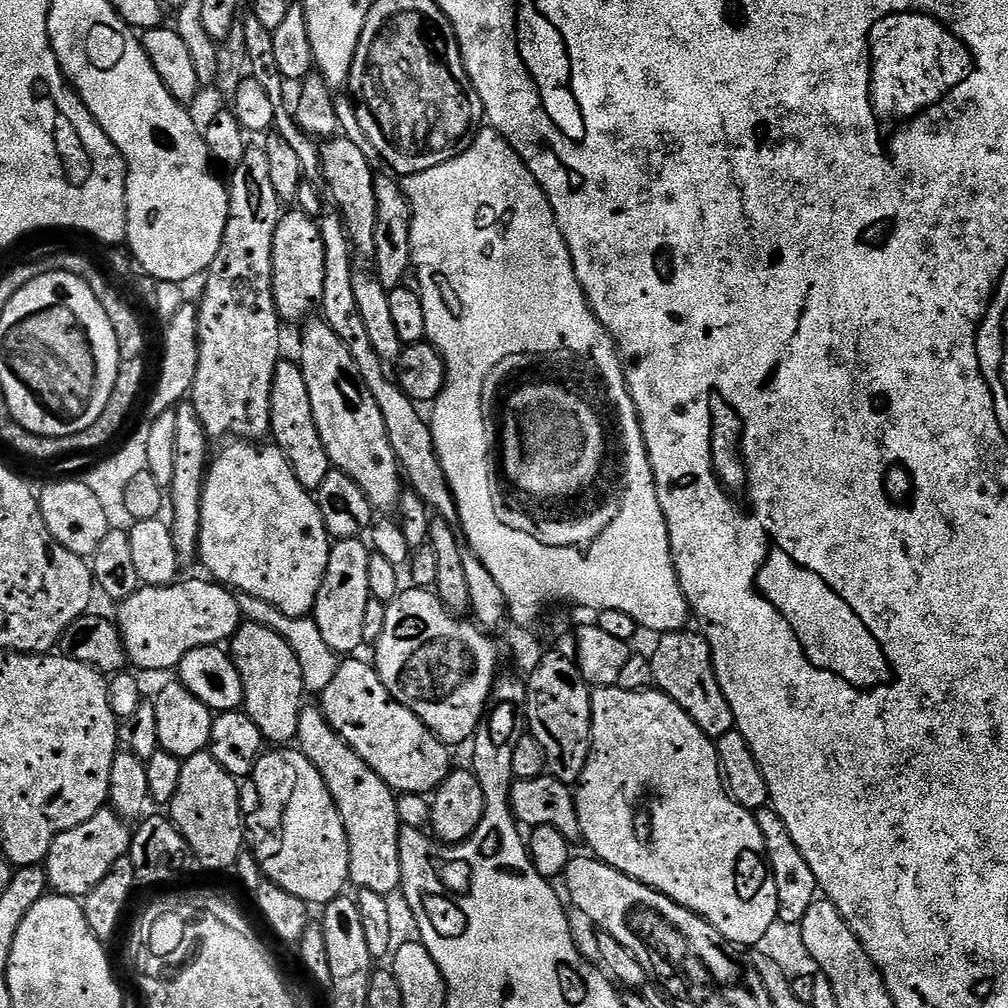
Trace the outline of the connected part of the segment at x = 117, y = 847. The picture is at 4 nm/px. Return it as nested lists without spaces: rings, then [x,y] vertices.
[[[105,806],[86,818],[86,822],[58,834],[50,846],[46,861],[49,889],[57,896],[88,896],[90,890],[94,890],[94,886],[110,874],[110,866],[114,866],[118,858],[128,855],[132,848],[132,833],[129,821]]]

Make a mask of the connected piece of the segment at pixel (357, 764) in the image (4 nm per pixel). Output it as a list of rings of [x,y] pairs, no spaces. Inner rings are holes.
[[[306,706],[298,718],[295,738],[298,751],[322,774],[334,798],[348,839],[348,879],[357,889],[374,890],[386,897],[401,887],[402,862],[398,854],[399,818],[397,793],[336,733],[319,707]]]

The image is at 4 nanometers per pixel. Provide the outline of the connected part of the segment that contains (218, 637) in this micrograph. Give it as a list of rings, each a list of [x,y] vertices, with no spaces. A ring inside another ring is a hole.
[[[207,579],[183,580],[166,588],[142,586],[119,605],[120,637],[133,669],[141,668],[144,672],[179,669],[190,650],[223,645],[240,628],[242,617],[235,591]]]

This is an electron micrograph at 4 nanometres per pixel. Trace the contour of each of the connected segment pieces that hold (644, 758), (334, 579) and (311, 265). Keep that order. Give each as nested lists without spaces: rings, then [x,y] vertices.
[[[598,688],[592,694],[592,749],[588,755],[586,766],[582,770],[580,779],[574,788],[580,835],[583,843],[588,843],[591,855],[596,859],[618,869],[622,874],[650,886],[655,892],[671,898],[675,904],[703,916],[707,924],[716,927],[716,932],[729,945],[752,944],[759,945],[762,938],[766,938],[766,930],[778,918],[778,886],[774,882],[772,867],[768,865],[768,851],[766,842],[762,838],[762,830],[758,830],[755,815],[749,809],[741,806],[732,799],[724,783],[720,771],[720,759],[716,753],[713,737],[707,736],[703,730],[694,723],[690,714],[682,710],[669,698],[666,693],[659,690],[647,692],[631,692],[621,688]]]
[[[363,539],[336,540],[328,549],[326,574],[316,595],[316,603],[311,605],[310,616],[315,620],[326,646],[337,654],[356,654],[365,647],[362,638],[362,621],[366,614],[370,594],[370,558],[372,552]]]
[[[301,210],[293,211],[285,211],[278,222],[278,230],[274,230],[272,289],[276,312],[281,321],[288,323],[289,320],[299,325],[309,319],[322,302],[322,286],[326,279],[326,246],[322,242],[319,223]]]

